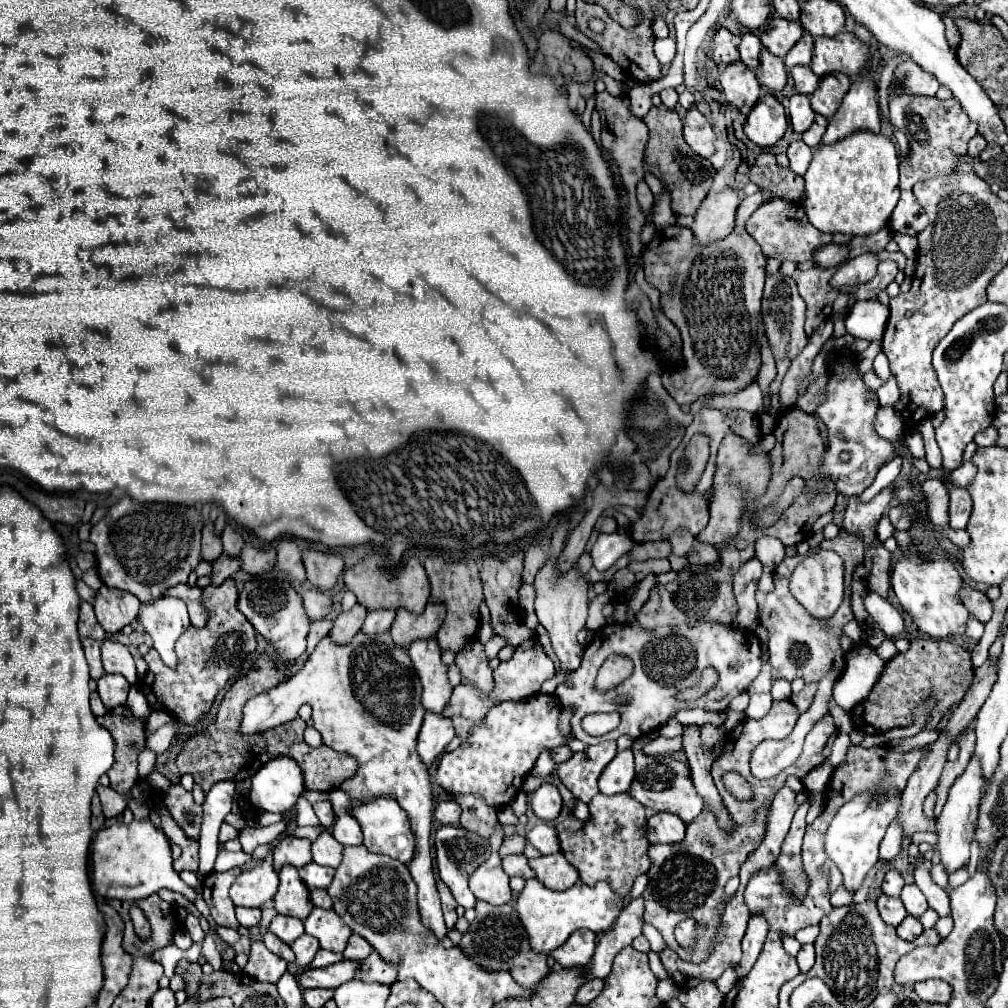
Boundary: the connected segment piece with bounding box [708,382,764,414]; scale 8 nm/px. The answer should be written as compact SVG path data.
M750 384L746 390L738 392L738 394L728 394L728 396L716 396L710 398L708 404L712 408L718 410L746 410L746 412L754 412L754 414L762 414L762 392L758 388L758 384Z

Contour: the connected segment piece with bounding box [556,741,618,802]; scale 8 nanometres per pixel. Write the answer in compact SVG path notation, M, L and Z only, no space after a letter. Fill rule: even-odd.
M616 741L601 742L576 752L568 762L558 764L556 774L560 782L576 794L578 800L590 802L598 790L598 778L604 766L616 756Z

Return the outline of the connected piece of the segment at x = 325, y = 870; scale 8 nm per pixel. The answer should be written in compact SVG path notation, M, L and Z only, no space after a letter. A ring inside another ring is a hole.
M316 862L302 866L298 872L300 872L300 878L304 880L304 884L308 888L328 888L332 878L334 878L334 868L320 866Z

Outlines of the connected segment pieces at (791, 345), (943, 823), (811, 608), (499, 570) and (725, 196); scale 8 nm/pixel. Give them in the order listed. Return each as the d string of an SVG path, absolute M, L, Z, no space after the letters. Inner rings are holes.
M780 270L776 274L768 274L764 298L762 298L762 316L764 316L768 344L774 352L774 358L782 358L782 356L794 358L806 346L808 338L804 334L804 310L806 304L796 290L796 282L790 276L782 274Z
M972 756L966 772L952 784L952 790L948 794L948 802L942 810L942 814L936 818L936 836L938 842L934 846L934 852L940 858L940 864L944 866L946 874L954 874L958 868L966 866L970 860L970 840L974 836L974 826L978 818L978 802L980 802L980 786L982 786L982 774L976 756Z
M820 550L806 556L790 578L790 592L794 598L814 617L830 618L842 604L842 558L834 550Z
M516 552L514 556L508 558L496 558L496 556L486 556L482 562L482 570L480 570L480 578L484 584L484 600L490 608L490 616L492 616L492 628L498 636L502 636L506 640L508 646L520 646L524 640L528 640L530 636L534 636L532 630L528 630L522 622L520 616L520 606L518 606L518 588L520 588L520 572L522 572L522 560L524 554Z
M726 186L722 192L710 192L696 212L692 232L702 244L726 238L736 222L736 206L740 206L740 192Z

